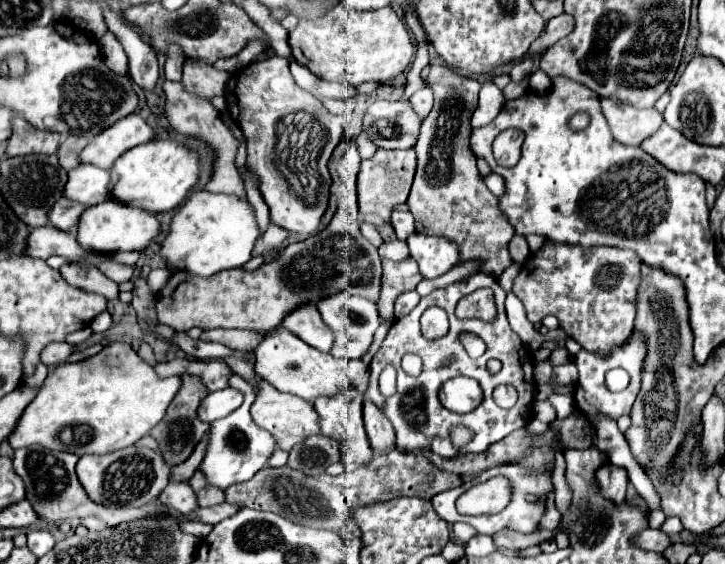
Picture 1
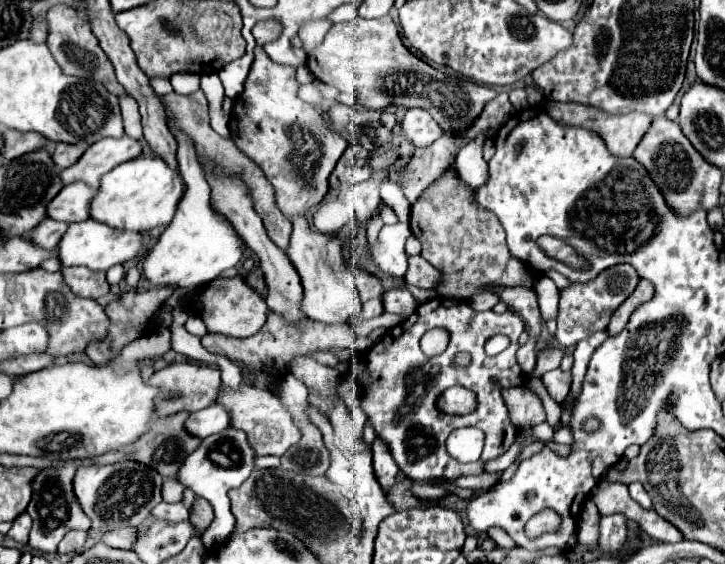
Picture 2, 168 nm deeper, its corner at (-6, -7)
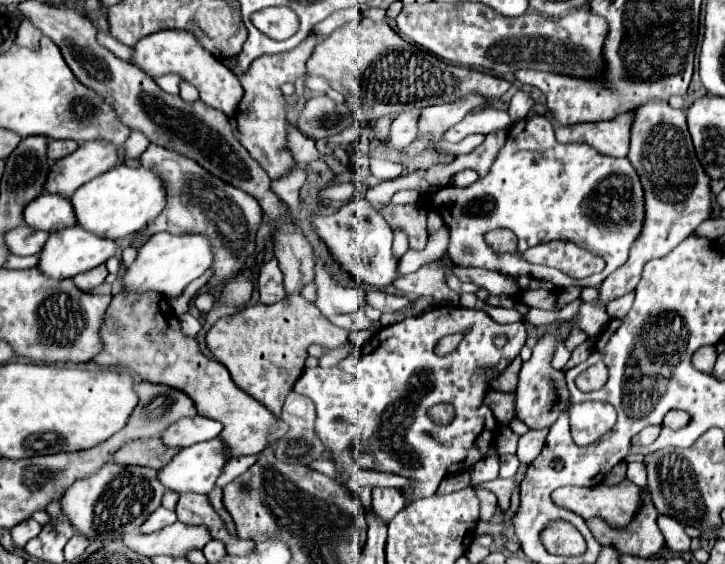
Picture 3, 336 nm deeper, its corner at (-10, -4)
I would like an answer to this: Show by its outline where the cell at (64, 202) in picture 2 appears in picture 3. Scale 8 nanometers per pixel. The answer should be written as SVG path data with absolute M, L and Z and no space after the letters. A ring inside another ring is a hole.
M43 193L37 199L33 199L23 209L23 223L31 229L39 231L59 231L65 227L75 225L75 215L69 199L63 199L61 195Z

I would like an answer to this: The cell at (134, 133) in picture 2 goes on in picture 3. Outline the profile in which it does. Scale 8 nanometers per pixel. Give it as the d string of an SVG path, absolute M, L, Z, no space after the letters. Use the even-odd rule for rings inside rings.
M133 131L127 139L127 145L125 145L125 159L131 159L131 161L139 159L141 153L147 149L147 145L149 145L149 139L143 133Z

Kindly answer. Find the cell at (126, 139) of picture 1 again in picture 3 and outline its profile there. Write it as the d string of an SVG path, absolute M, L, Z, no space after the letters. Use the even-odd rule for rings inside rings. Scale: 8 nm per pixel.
M85 141L79 149L67 157L55 161L49 169L43 185L45 193L71 197L75 189L91 181L93 177L109 171L117 165L117 149L107 141Z

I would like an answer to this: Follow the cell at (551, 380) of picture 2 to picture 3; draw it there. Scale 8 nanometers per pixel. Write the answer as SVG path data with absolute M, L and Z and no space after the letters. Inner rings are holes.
M557 343L555 351L553 351L551 365L553 365L555 369L563 369L563 367L565 367L565 363L569 361L569 357L571 357L571 351L565 347L565 343Z

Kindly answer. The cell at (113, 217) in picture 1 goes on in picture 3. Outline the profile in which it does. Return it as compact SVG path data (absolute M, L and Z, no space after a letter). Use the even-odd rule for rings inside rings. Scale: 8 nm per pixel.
M75 225L75 227L67 227L63 231L55 231L49 235L47 243L43 245L41 253L39 253L39 271L51 279L69 279L75 277L79 273L85 273L101 263L105 263L109 257L115 255L117 243L109 241L109 239L101 239L97 235L91 235L89 231L83 231L83 227Z

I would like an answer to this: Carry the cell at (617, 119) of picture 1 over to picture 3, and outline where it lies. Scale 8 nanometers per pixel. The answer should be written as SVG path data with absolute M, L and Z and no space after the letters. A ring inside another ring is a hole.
M617 115L601 123L581 123L571 127L555 127L559 143L585 143L603 155L627 157L631 115Z

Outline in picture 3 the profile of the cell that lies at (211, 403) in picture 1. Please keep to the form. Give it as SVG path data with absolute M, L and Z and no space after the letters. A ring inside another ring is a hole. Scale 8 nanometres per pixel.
M195 415L195 417L175 421L171 427L167 427L167 431L163 433L161 439L163 439L165 447L183 449L183 447L217 437L221 433L221 429L223 429L223 425L219 421Z

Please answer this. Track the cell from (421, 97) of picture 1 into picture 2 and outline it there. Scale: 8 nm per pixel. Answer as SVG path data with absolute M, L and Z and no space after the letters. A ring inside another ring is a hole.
M409 108L401 120L401 134L413 142L413 146L429 146L443 132L439 132L437 122L425 108Z

